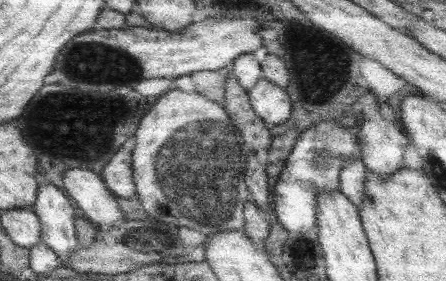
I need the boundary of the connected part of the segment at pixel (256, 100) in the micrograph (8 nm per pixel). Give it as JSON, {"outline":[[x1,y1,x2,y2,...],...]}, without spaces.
{"outline":[[261,78,247,94,253,112,267,124,267,128,287,120,291,106,283,88]]}

